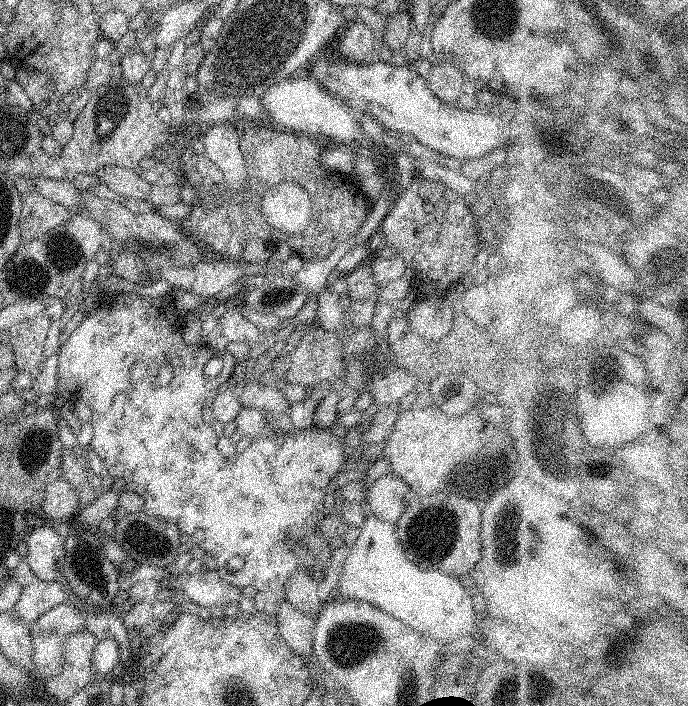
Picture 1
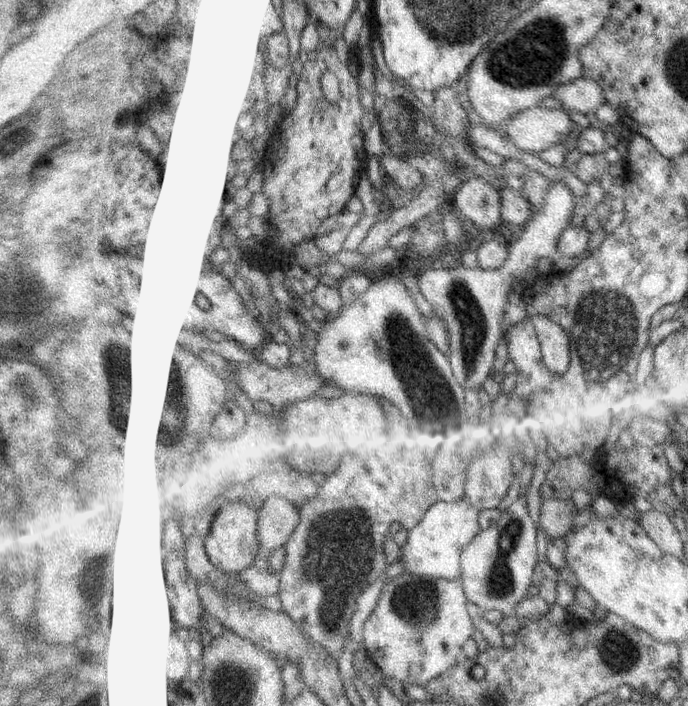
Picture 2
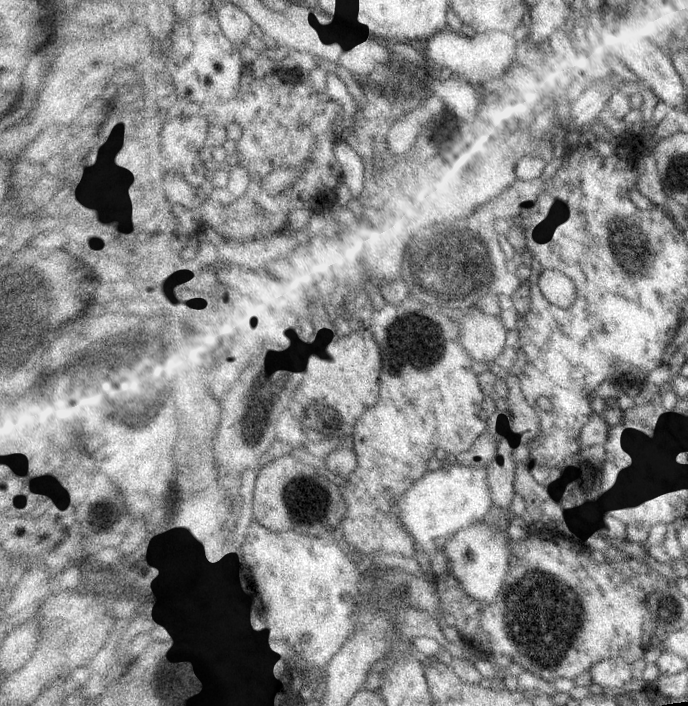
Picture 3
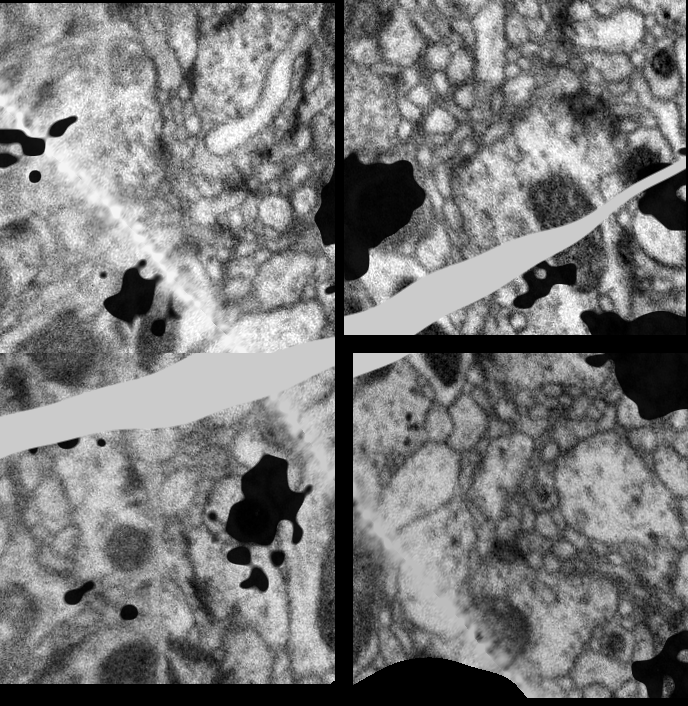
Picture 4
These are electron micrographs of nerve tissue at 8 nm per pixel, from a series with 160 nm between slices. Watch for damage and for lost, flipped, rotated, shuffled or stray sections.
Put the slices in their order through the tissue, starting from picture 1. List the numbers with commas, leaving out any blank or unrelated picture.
1, 3, 4, 2

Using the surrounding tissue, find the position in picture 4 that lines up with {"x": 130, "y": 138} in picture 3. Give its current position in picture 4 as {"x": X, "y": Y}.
{"x": 82, "y": 84}

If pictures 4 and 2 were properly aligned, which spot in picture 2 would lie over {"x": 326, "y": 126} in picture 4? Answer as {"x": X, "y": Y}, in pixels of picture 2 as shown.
{"x": 374, "y": 220}

